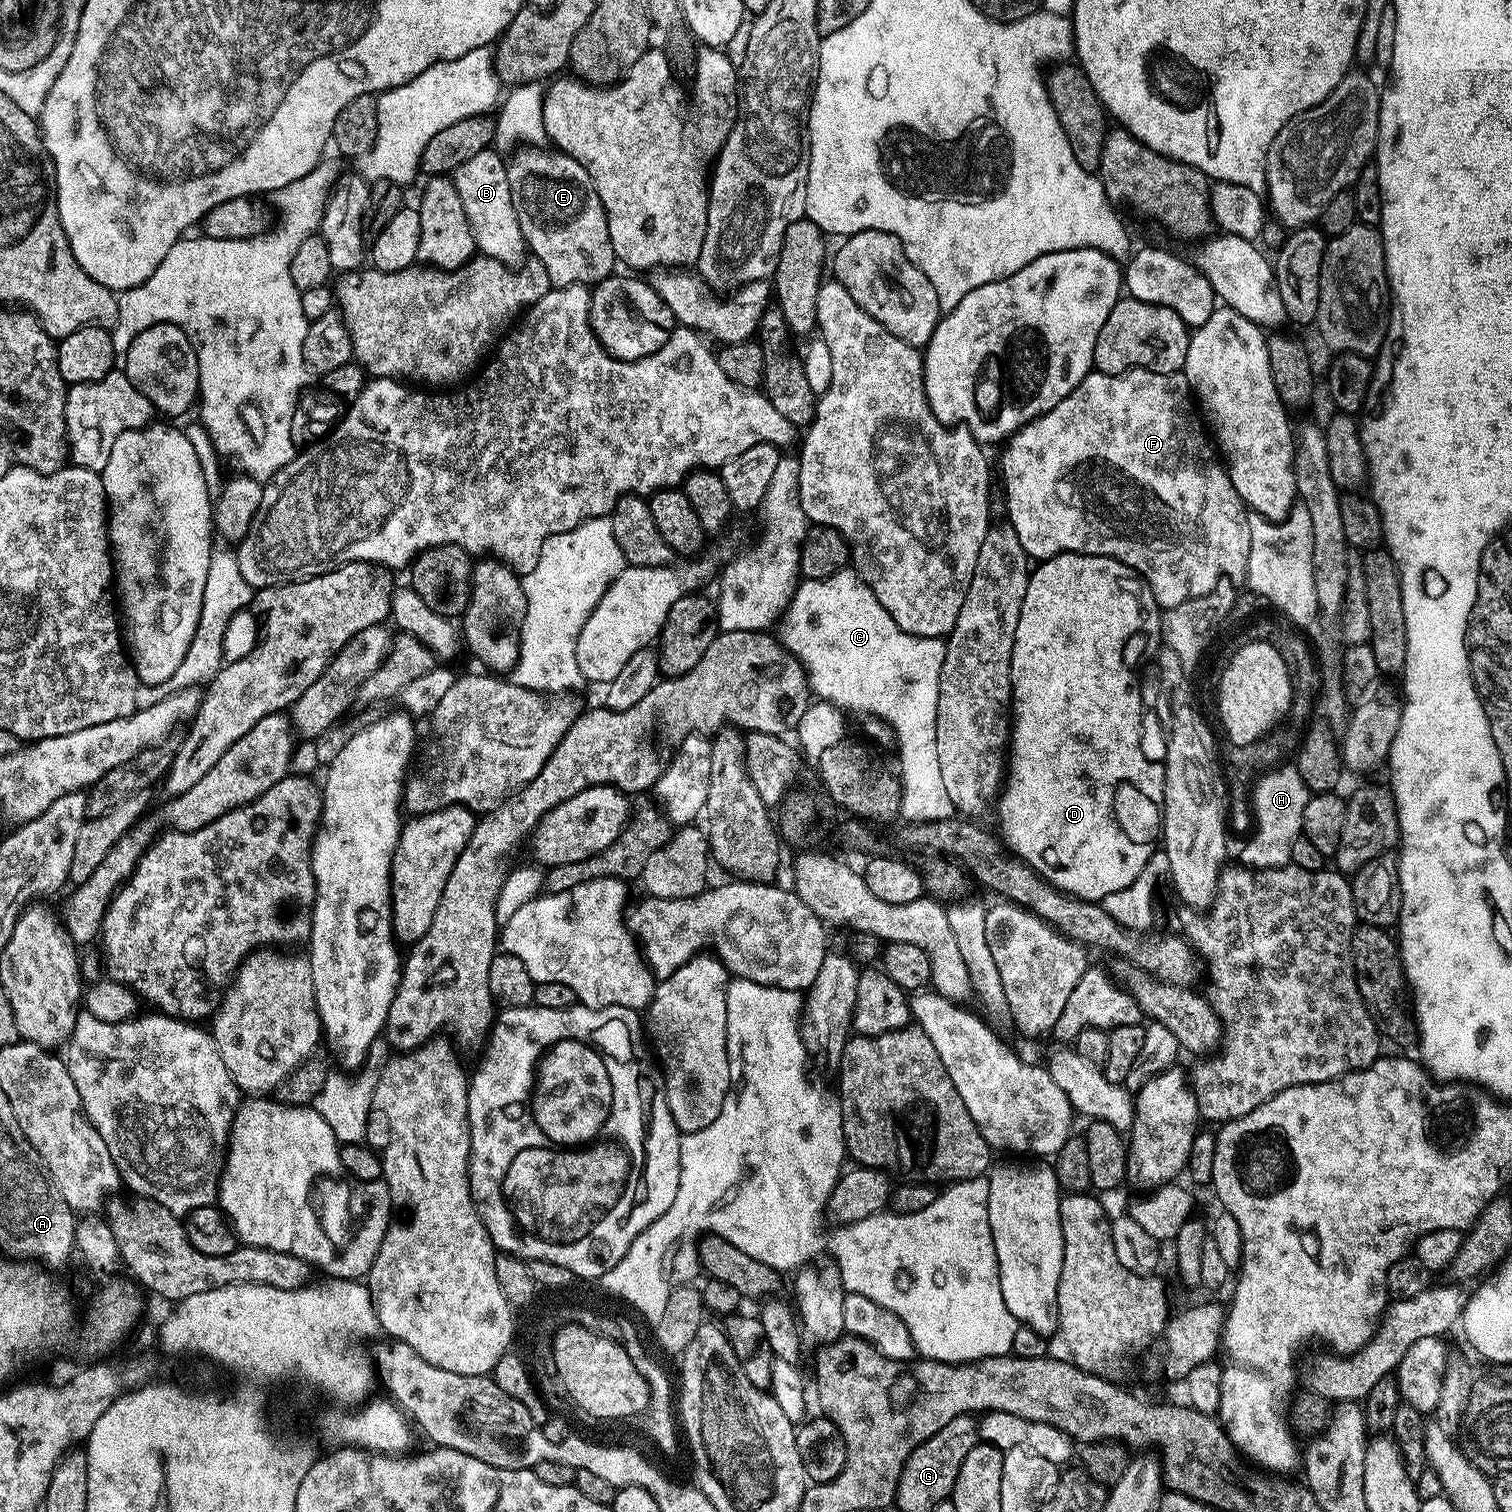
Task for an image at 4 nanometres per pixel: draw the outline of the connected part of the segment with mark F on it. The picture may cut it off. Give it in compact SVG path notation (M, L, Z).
M1129 368L1126 372L1119 372L1111 376L1105 372L1091 371L1086 378L1082 378L1082 382L1078 382L1078 386L1070 394L1066 394L1066 398L1062 398L1062 402L1058 402L1058 406L1054 406L1054 410L1044 412L1038 418L1034 418L1026 426L1022 426L1017 432L1008 437L1003 445L1004 453L1000 456L1000 472L998 468L998 476L1004 479L1004 492L1008 495L1008 520L1007 523L1014 530L1014 534L1018 534L1018 542L1022 542L1022 550L1026 550L1029 558L1036 562L1051 560L1061 556L1063 552L1080 552L1084 556L1109 556L1112 560L1121 559L1133 573L1139 574L1146 581L1147 587L1150 589L1150 596L1160 603L1161 609L1170 609L1178 606L1179 603L1193 599L1195 596L1206 594L1218 580L1225 578L1239 578L1244 576L1248 570L1248 555L1250 554L1250 515L1244 509L1245 497L1238 490L1234 490L1232 480L1228 476L1227 467L1223 463L1215 464L1206 453L1200 452L1200 448L1204 448L1210 444L1210 436L1206 431L1205 421L1202 419L1201 413L1198 411L1197 405L1194 403L1193 393L1188 387L1188 380L1180 372L1154 372L1151 368Z

